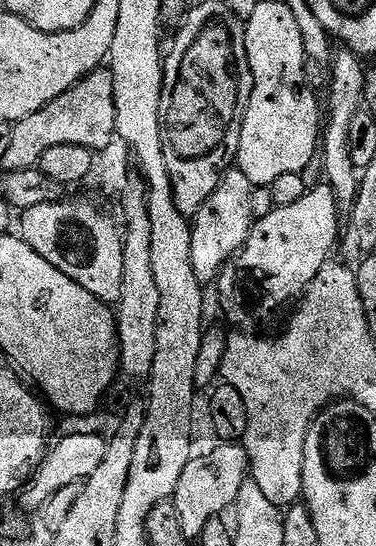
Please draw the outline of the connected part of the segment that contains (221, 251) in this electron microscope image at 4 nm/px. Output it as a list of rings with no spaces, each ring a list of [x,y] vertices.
[[[239,169],[225,170],[220,177],[218,189],[214,189],[214,193],[194,216],[190,261],[194,265],[194,277],[198,277],[202,285],[215,284],[248,240],[254,222],[251,213],[252,191],[253,185],[246,173]]]

